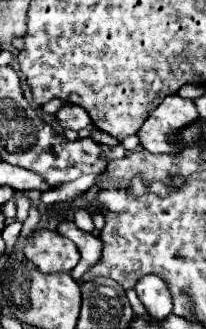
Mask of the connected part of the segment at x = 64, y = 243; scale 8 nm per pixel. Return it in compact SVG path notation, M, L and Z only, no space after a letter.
M38 228L32 236L26 238L24 256L42 272L72 272L78 264L80 254L72 240L60 236L56 230Z

